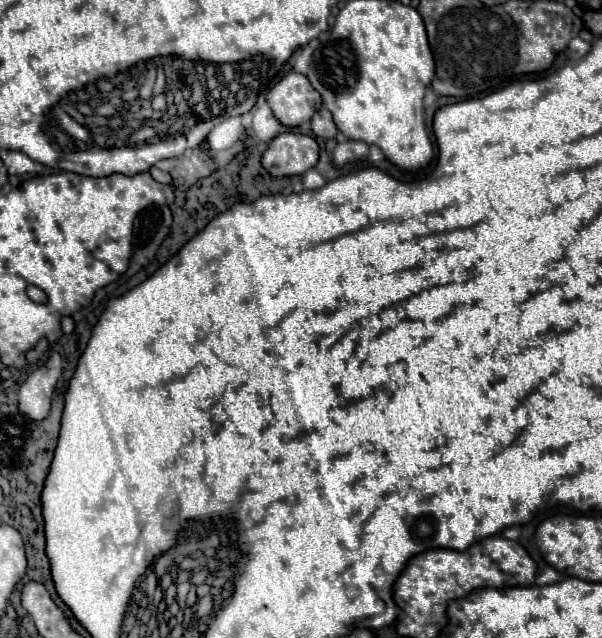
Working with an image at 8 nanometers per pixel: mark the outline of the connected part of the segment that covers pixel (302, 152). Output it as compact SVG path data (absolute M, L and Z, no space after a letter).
M284 132L262 154L262 166L272 176L296 176L314 168L318 156L320 146L312 136Z

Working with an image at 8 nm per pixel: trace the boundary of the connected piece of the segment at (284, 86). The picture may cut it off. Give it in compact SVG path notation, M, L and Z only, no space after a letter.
M294 70L282 76L282 80L268 92L266 100L274 116L288 128L308 122L322 106L322 98L308 78Z

